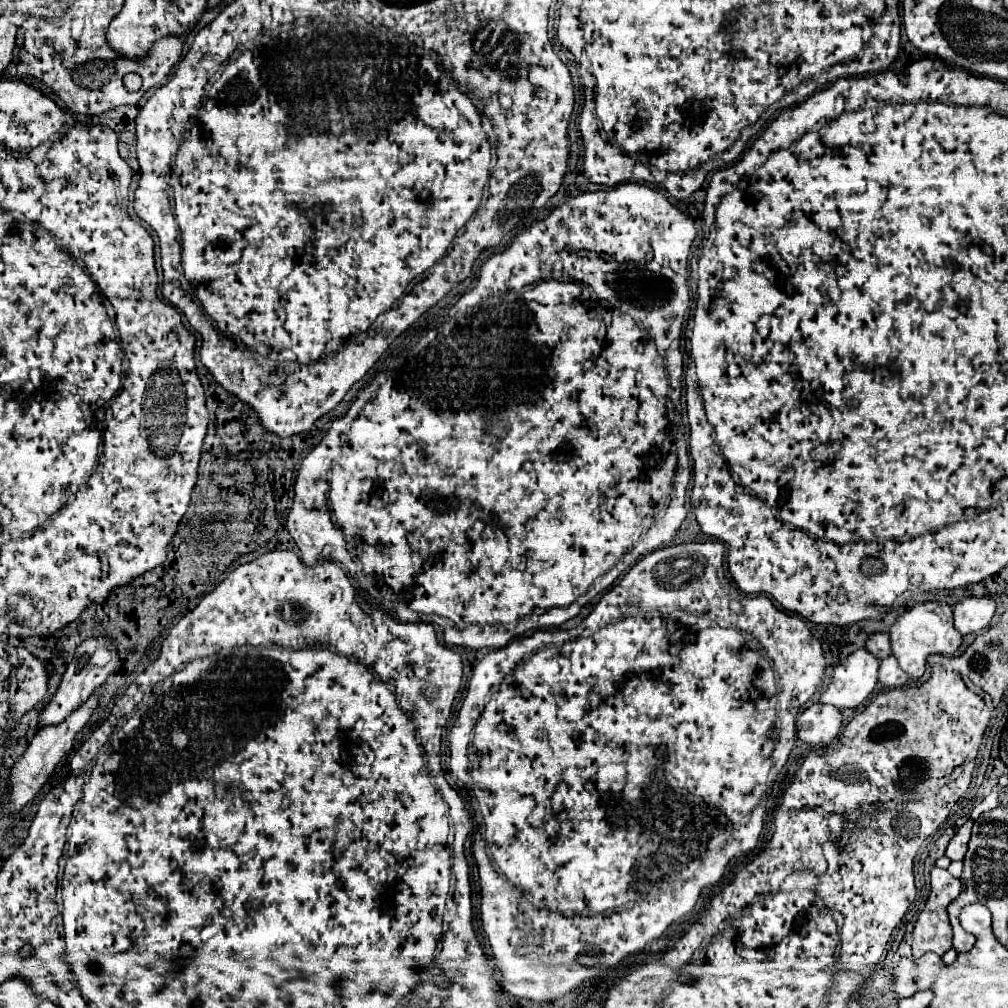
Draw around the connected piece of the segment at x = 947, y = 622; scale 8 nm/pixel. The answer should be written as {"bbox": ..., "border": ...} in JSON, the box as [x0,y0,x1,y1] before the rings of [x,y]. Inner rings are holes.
{"bbox":[890,602,962,678],"border":[[[924,602],[906,610],[890,628],[892,654],[898,658],[902,670],[910,678],[920,678],[926,672],[926,658],[932,654],[952,656],[962,644],[962,636],[952,624],[952,608],[944,602]]]}

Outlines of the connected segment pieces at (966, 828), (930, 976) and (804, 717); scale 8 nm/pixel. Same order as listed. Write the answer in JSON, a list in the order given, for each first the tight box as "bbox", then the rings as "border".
[{"bbox":[946,820,972,860],"border":[[[968,820],[956,834],[954,838],[950,840],[948,848],[946,848],[946,856],[950,860],[962,860],[964,854],[966,854],[966,848],[968,848],[968,840],[970,840],[970,832],[972,832],[972,820]]]},{"bbox":[916,952,944,990],"border":[[[926,952],[922,958],[916,960],[918,964],[918,990],[928,990],[938,974],[938,970],[944,966],[942,958],[938,954]]]},{"bbox":[798,704,842,744],"border":[[[812,704],[798,716],[798,738],[806,744],[830,744],[842,728],[842,712],[832,704]]]}]

